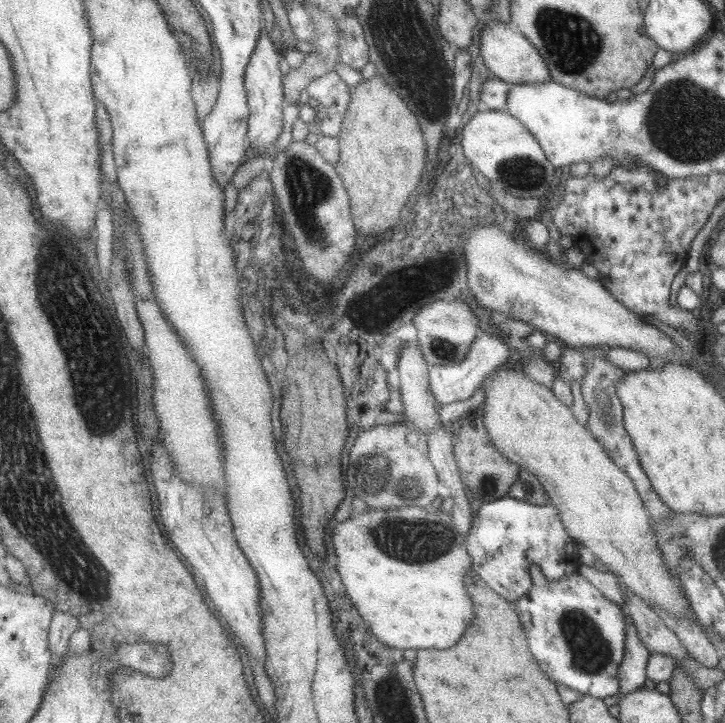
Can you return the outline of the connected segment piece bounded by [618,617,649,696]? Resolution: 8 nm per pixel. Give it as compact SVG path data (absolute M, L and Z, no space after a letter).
M625 617L625 635L627 635L627 638L625 638L624 641L624 656L618 668L619 696L633 692L636 688L643 687L643 680L645 680L646 677L645 668L649 658L648 650L641 640L637 638L637 632L635 632L635 628L633 628L633 624L631 624L631 619L628 617Z

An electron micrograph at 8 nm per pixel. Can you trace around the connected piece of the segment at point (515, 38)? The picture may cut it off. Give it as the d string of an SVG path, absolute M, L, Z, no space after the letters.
M495 19L495 22L489 22L481 34L481 54L485 58L485 64L495 77L499 77L505 82L511 84L533 84L551 81L551 74L545 68L545 60L539 54L539 50L527 40L528 37L512 22L503 22Z

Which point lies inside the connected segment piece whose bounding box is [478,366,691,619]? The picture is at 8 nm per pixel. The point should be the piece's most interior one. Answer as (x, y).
(599, 507)

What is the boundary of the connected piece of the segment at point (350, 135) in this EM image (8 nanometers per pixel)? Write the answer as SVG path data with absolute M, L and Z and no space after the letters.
M373 76L370 79L362 79L352 89L351 102L345 113L338 140L341 146L341 160L335 165L348 188L352 200L352 217L359 228L358 232L363 236L371 234L371 236L383 237L383 232L387 232L389 226L395 226L399 222L403 206L407 204L411 194L415 196L415 190L423 180L428 142L420 121L405 100L397 94L397 90L385 82L383 76Z

